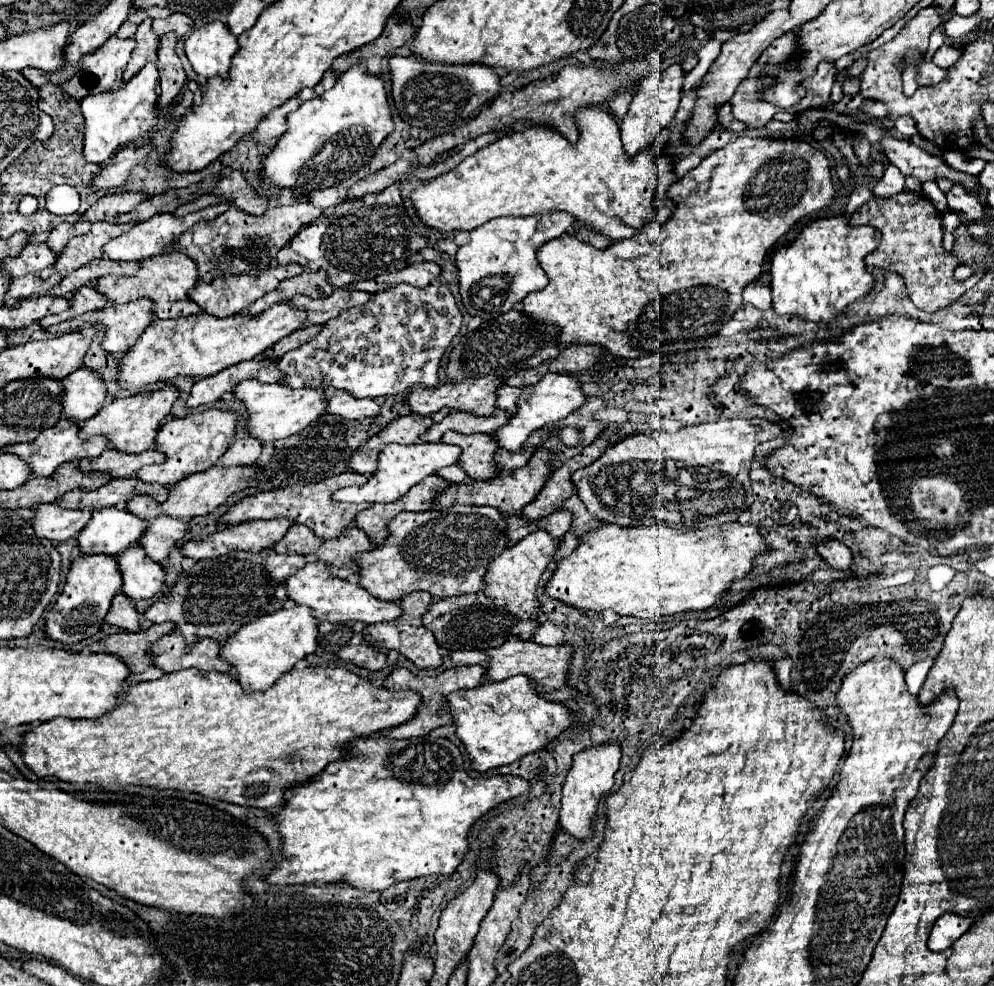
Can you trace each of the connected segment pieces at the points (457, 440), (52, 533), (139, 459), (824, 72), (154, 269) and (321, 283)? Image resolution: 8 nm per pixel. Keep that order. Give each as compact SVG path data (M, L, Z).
M446 432L442 436L442 442L462 448L460 466L470 480L490 480L498 474L498 468L494 464L494 452L498 444L492 440L490 434L464 436L458 432Z
M40 504L34 508L36 518L32 518L32 530L38 538L52 542L64 542L76 538L80 528L92 516L92 510L64 510L58 504Z
M106 448L100 458L88 458L80 460L76 466L88 474L88 472L108 472L110 478L132 478L134 472L148 464L162 464L164 454L158 450L146 450L140 454L124 454L112 448Z
M822 62L818 66L818 72L812 80L804 80L802 86L806 88L806 100L808 108L818 108L822 104L830 104L830 88L834 82L834 64Z
M168 252L160 256L152 256L140 264L140 270L134 276L104 276L96 282L96 290L104 294L110 302L114 304L126 304L130 300L138 298L152 298L154 302L154 316L160 320L168 318L180 318L180 316L190 316L190 314L200 314L200 306L188 298L188 290L194 288L196 284L196 264L180 254L180 252Z
M302 272L290 280L284 280L274 292L270 292L264 298L260 298L258 302L254 302L246 314L260 314L276 302L288 302L296 294L306 294L310 298L322 298L322 296L330 296L330 292L332 292L332 286L326 282L324 272L318 272L318 274Z

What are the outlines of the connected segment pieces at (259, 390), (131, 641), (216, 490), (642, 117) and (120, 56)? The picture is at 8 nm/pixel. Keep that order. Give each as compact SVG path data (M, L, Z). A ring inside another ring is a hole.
M242 380L236 384L236 390L232 390L234 398L242 402L248 418L246 418L246 432L252 438L258 440L278 440L278 438L288 438L300 430L304 430L310 422L314 422L326 408L326 398L322 390L314 388L302 388L302 390L292 390L278 384L262 384L258 380Z
M152 624L150 628L142 632L120 632L112 634L104 640L104 652L116 654L124 660L124 664L130 670L130 676L142 674L152 660L148 660L148 648L164 634L170 634L174 630L172 624Z
M214 466L208 472L198 472L192 474L184 480L180 480L176 486L172 486L166 502L158 504L154 502L150 496L136 496L126 504L126 510L136 514L136 516L144 516L144 520L154 520L158 516L170 516L170 518L178 518L188 522L194 516L202 516L202 514L210 514L212 510L216 510L220 504L226 502L228 496L232 496L238 490L246 490L246 488L254 488L260 486L262 482L266 482L266 478L254 478L254 468L250 466L234 466L234 468L220 468Z
M672 64L664 70L656 70L640 82L640 86L634 94L634 100L630 104L630 110L628 110L626 118L622 120L622 126L620 126L624 152L628 156L636 156L638 152L642 152L674 120L680 98L682 98L682 84L684 84L684 72L678 64Z
M110 36L104 46L82 58L82 72L86 76L78 76L80 84L66 90L62 88L62 92L78 102L90 94L114 92L122 84L122 72L130 60L132 48L134 38L118 40L116 36Z

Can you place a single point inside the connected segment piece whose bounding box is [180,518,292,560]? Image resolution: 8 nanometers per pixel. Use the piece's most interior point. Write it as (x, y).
(254, 536)

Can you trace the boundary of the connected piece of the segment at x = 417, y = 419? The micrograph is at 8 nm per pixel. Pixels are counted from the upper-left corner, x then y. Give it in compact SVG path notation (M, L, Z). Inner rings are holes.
M408 414L402 418L392 420L380 434L378 438L384 444L396 442L396 444L412 444L418 442L420 436L432 426L430 416L418 416L418 414Z

